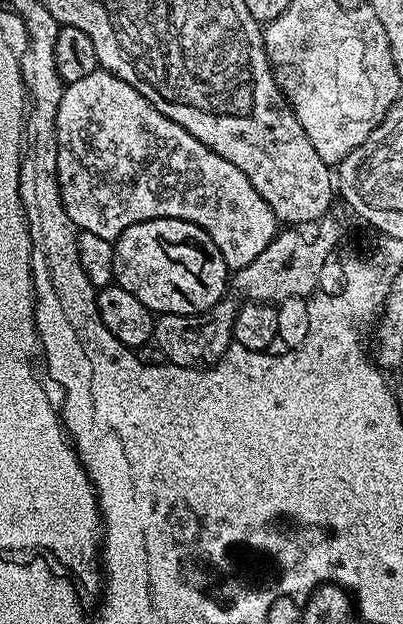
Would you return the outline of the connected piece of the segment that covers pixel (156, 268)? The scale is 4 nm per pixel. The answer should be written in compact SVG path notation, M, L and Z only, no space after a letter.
M176 218L136 222L136 226L128 226L128 230L121 232L113 245L113 283L140 298L150 312L198 318L201 312L209 313L227 295L224 254L220 254L210 235L192 222Z

